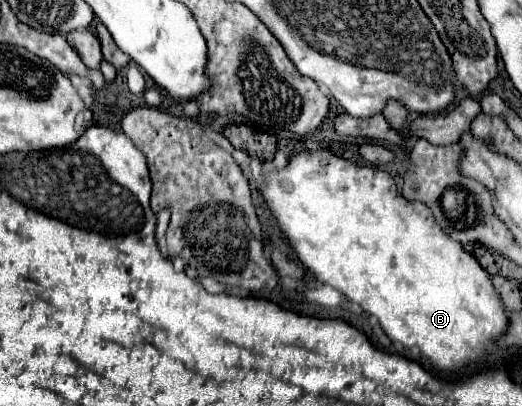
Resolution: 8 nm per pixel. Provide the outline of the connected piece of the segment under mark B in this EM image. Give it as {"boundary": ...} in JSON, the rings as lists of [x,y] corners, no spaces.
{"boundary":[[[325,149],[319,151],[301,151],[295,153],[289,159],[289,165],[283,169],[275,169],[265,173],[263,177],[263,187],[261,187],[263,199],[269,205],[273,217],[277,219],[281,231],[285,233],[285,237],[289,239],[289,245],[293,247],[297,259],[301,265],[305,265],[317,281],[327,283],[331,287],[335,287],[337,291],[341,291],[351,303],[357,303],[365,313],[375,315],[379,319],[381,329],[387,333],[387,337],[391,341],[399,341],[403,347],[419,347],[421,353],[433,363],[433,367],[437,367],[439,371],[459,371],[463,369],[463,365],[471,365],[471,367],[479,367],[479,363],[485,361],[487,357],[487,343],[493,341],[493,337],[497,337],[497,333],[501,333],[501,329],[505,329],[505,307],[501,305],[501,301],[497,301],[497,291],[491,285],[491,279],[487,275],[487,271],[481,269],[481,265],[477,263],[477,259],[473,255],[469,255],[463,245],[459,241],[453,241],[433,219],[431,211],[427,205],[419,203],[419,201],[409,201],[405,199],[399,191],[397,185],[393,181],[393,177],[387,171],[381,171],[375,167],[359,167],[357,163],[337,157]]]}

